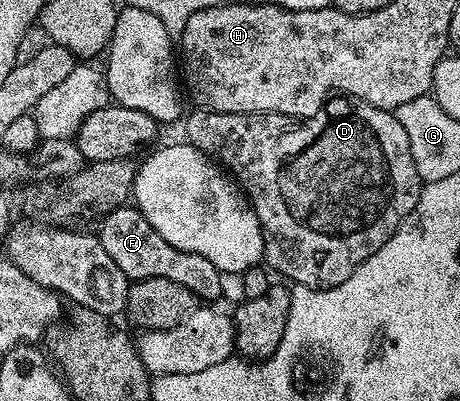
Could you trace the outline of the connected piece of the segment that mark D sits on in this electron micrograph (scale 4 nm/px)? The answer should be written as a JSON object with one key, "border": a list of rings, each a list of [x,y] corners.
{"border":[[[333,96],[322,105],[319,112],[315,112],[309,118],[300,120],[289,118],[285,114],[220,114],[200,108],[193,108],[184,115],[185,134],[188,145],[201,150],[214,162],[227,168],[228,173],[239,183],[244,195],[249,200],[255,216],[261,225],[263,232],[263,244],[265,245],[264,261],[270,271],[282,274],[290,283],[298,286],[306,286],[312,290],[326,290],[332,286],[343,284],[359,264],[363,264],[383,244],[387,244],[390,236],[399,228],[399,224],[415,208],[415,204],[421,195],[422,181],[417,175],[415,161],[412,160],[411,144],[408,142],[407,132],[400,124],[393,112],[380,110],[366,102],[360,102],[357,98],[348,96]]]}

